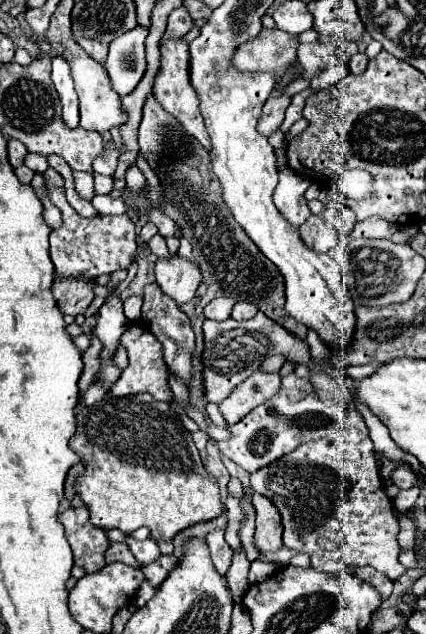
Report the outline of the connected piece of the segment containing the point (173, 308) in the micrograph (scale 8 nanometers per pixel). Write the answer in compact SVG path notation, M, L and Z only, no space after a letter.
M147 284L143 290L143 310L141 310L141 320L147 324L147 328L157 336L157 340L163 344L163 360L167 364L167 368L185 384L191 384L191 372L193 372L193 364L191 364L191 356L195 352L195 332L191 328L191 320L189 316L185 316L185 312L181 310L181 306L173 300L167 298L167 294L163 294L163 290L159 290L157 284Z

